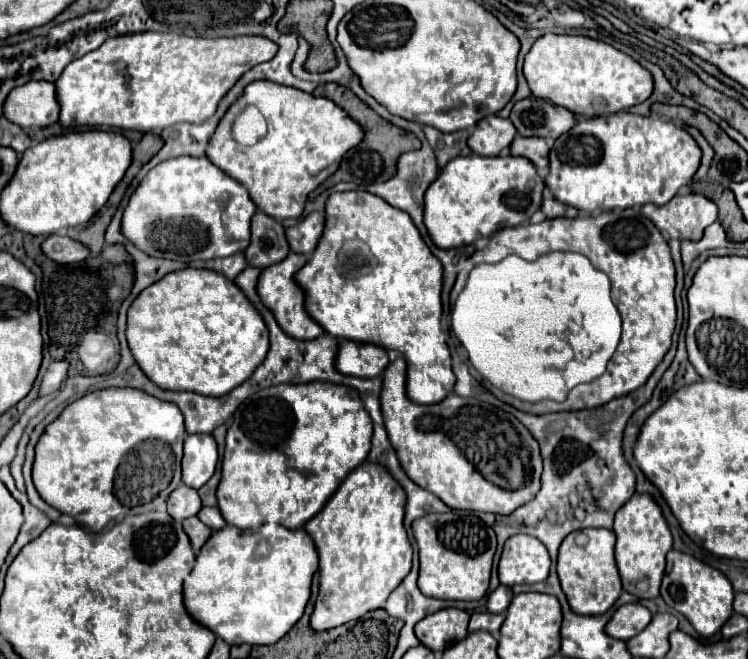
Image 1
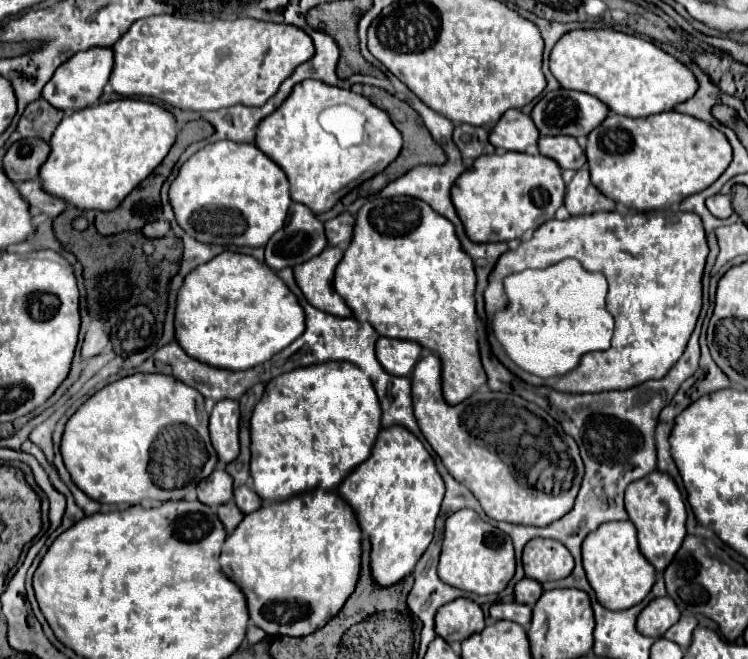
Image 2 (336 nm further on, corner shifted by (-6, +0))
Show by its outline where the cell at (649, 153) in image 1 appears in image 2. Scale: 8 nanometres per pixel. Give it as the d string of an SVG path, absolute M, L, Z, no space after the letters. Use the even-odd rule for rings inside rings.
M660 112L646 118L626 118L608 114L608 118L588 134L586 156L590 164L592 182L608 198L636 210L660 210L680 204L684 198L712 186L732 162L732 146L728 138L704 120L680 112Z

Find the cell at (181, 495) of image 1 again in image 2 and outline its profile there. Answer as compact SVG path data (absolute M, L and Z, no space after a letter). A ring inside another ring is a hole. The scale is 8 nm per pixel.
M218 466L208 480L202 480L198 484L198 500L208 506L226 504L234 498L234 486L232 476L224 470L224 466Z

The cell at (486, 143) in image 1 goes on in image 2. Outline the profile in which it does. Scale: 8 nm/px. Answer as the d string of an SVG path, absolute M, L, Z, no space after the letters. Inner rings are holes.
M508 110L490 134L490 144L504 150L524 152L530 144L538 142L538 128L532 118L522 110Z

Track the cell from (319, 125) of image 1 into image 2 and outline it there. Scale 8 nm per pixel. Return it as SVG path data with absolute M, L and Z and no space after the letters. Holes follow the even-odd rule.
M304 80L296 84L288 100L276 112L266 116L256 132L256 146L286 172L292 200L306 204L314 214L328 212L348 192L346 188L354 180L378 162L386 160L386 164L390 164L402 148L402 134L392 124L388 112L376 108L368 98L354 94L352 90L328 86L320 80Z

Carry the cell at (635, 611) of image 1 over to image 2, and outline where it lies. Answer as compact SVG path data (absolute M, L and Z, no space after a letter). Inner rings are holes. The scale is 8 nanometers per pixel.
M670 596L654 598L638 616L638 630L644 636L660 638L668 628L680 620L680 610Z

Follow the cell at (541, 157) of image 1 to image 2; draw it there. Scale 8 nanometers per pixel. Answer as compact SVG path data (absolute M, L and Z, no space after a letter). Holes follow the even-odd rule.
M541 136L538 140L540 154L558 162L562 170L580 170L586 166L584 148L572 136Z

